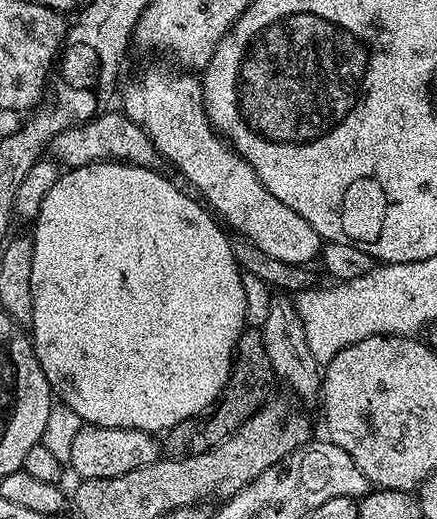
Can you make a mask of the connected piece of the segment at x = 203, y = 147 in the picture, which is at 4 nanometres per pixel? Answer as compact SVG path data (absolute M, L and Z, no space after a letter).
M155 66L145 71L143 78L129 83L124 90L122 87L122 113L146 132L160 159L164 163L172 162L187 177L186 185L232 231L235 229L236 235L261 248L265 256L285 260L285 264L307 266L314 258L316 261L321 254L321 239L317 231L301 220L293 208L285 208L269 188L262 186L257 172L253 172L250 164L231 149L231 143L215 131L203 107L202 81L194 73L170 69Z

